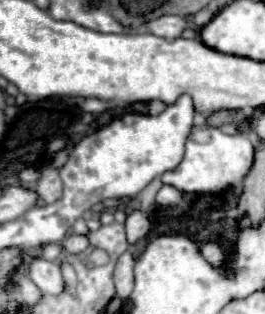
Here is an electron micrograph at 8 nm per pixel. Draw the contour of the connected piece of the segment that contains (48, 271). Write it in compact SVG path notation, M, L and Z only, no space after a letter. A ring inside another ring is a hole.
M41 256L31 258L29 262L29 278L37 284L43 294L59 294L65 288L65 280L61 276L61 268L57 262L49 262Z

